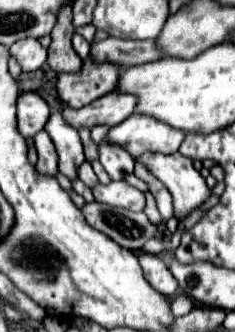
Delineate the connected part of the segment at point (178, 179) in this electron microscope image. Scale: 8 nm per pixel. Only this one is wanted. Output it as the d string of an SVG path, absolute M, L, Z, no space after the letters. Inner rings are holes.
M146 152L134 158L144 164L152 176L156 176L172 194L176 216L186 216L210 198L210 188L206 186L200 172L194 168L192 160L184 154L160 154Z

